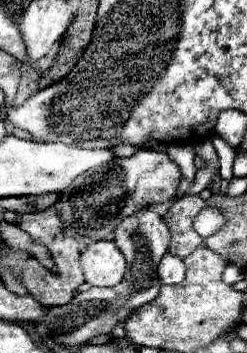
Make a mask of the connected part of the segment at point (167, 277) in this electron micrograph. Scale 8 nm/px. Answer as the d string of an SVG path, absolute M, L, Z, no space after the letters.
M165 253L165 257L159 263L159 279L161 283L179 283L185 277L185 265L183 259L175 257L173 253Z

